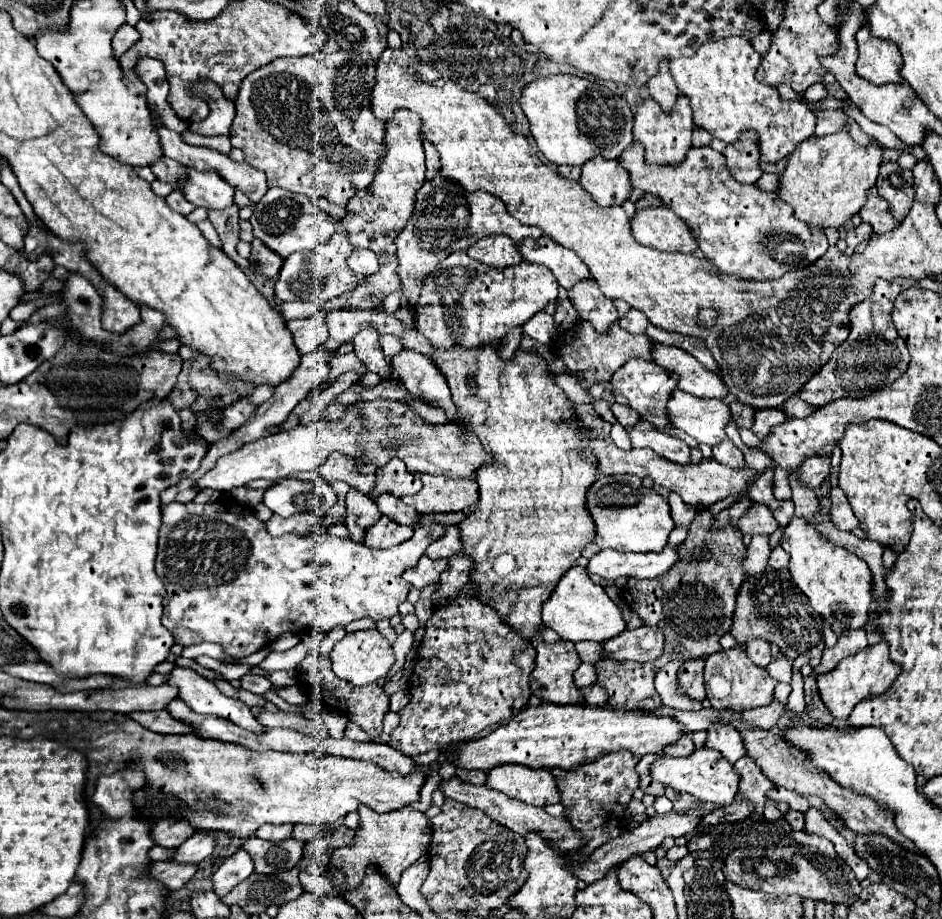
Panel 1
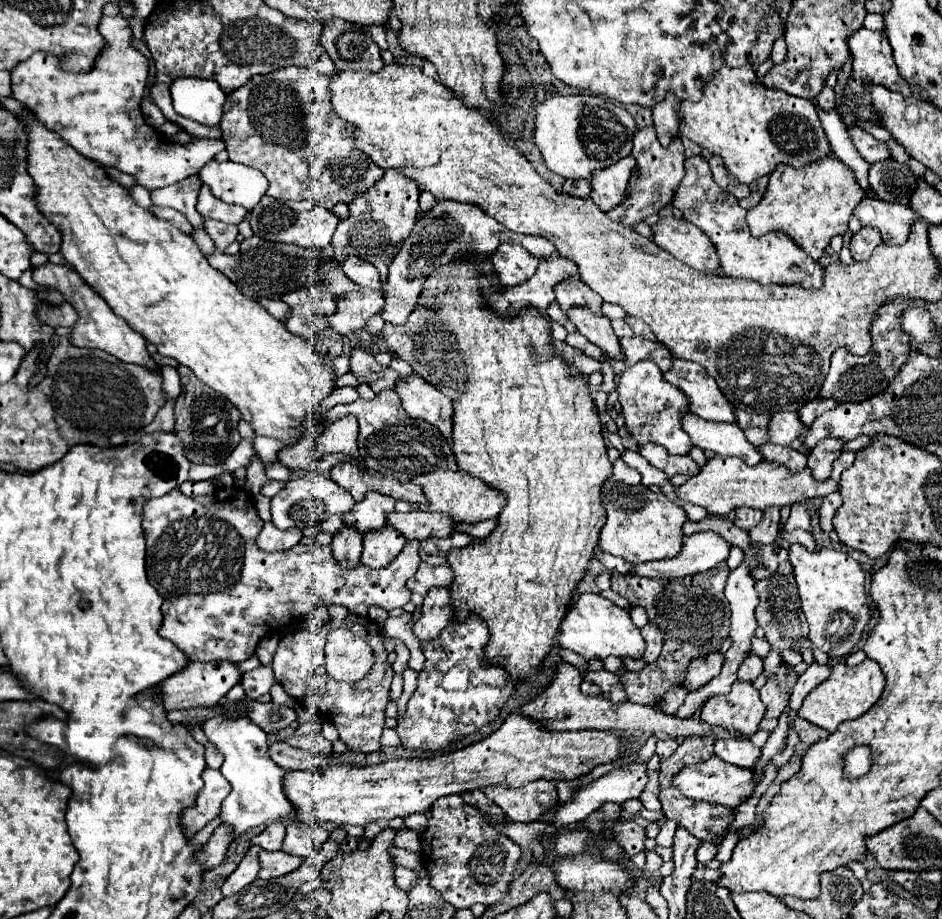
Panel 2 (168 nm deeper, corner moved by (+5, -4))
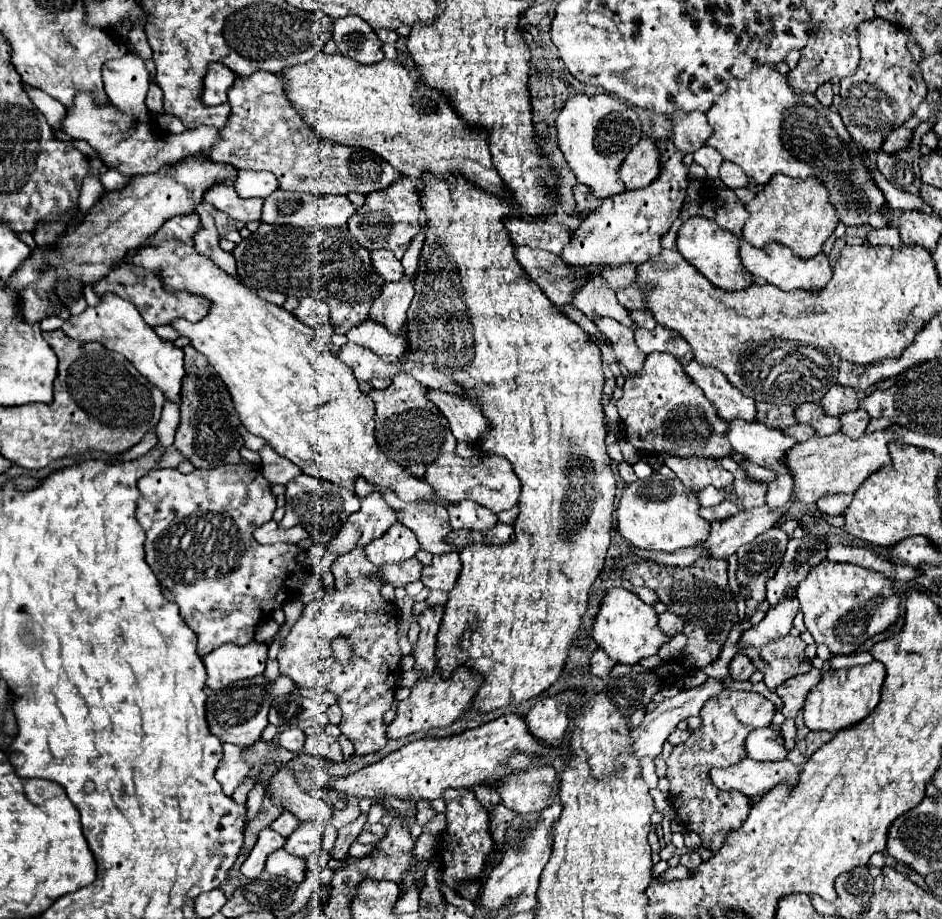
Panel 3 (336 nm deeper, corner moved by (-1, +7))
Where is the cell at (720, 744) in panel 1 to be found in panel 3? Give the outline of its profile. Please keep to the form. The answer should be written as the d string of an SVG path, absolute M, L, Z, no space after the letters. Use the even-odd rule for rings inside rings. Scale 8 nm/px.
M775 727L755 729L747 737L747 757L755 761L783 761L787 749L779 743L779 731Z

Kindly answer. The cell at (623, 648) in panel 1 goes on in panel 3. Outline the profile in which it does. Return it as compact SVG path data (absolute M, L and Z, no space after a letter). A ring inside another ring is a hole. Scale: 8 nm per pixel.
M665 611L663 615L659 615L659 627L663 631L667 631L667 635L671 635L671 637L677 635L677 633L681 633L683 625L685 625L683 617L679 617L679 615L671 613L671 611Z

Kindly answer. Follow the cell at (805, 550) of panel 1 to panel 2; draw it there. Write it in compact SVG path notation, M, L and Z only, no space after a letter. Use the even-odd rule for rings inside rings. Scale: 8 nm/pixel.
M791 544L789 562L797 580L801 608L809 622L809 640L815 648L829 654L829 658L847 656L857 646L869 620L863 568L847 554L829 554L825 548L809 552L801 544Z

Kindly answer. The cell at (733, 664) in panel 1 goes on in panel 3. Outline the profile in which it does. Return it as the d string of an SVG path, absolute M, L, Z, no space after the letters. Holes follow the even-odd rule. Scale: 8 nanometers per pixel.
M721 691L703 705L699 717L701 727L691 733L685 745L673 747L667 759L667 779L671 781L669 799L679 815L679 821L701 837L701 845L709 851L717 851L727 833L735 831L747 819L751 809L750 799L737 791L721 791L711 779L709 771L715 767L729 767L747 755L745 739L753 729L769 727L777 707L759 693L751 691Z

